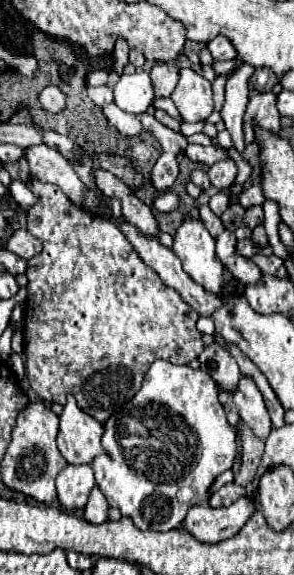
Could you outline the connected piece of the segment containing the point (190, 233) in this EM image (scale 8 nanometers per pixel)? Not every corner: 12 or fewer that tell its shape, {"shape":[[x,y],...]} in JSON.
{"shape":[[185,219],[173,253],[189,277],[221,293],[223,265],[201,219]]}

